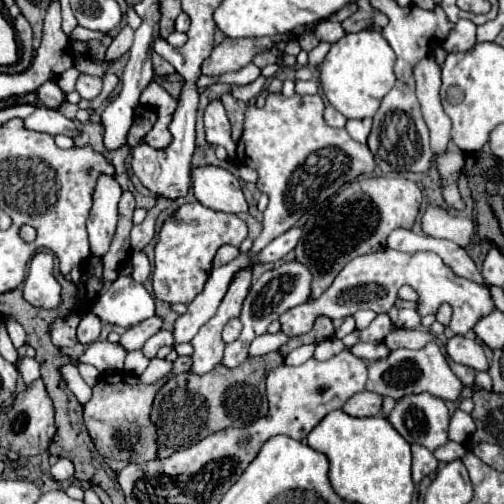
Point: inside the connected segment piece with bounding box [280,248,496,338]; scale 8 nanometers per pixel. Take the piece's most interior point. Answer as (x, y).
(371, 281)

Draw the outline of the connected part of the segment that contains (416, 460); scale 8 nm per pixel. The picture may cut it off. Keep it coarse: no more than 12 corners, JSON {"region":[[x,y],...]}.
{"region":[[412,444],[412,480],[436,472],[438,460],[428,448]]}

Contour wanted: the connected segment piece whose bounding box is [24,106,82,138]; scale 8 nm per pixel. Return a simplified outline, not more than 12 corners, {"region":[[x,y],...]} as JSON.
{"region":[[38,106],[26,128],[78,138],[82,134],[58,110]]}

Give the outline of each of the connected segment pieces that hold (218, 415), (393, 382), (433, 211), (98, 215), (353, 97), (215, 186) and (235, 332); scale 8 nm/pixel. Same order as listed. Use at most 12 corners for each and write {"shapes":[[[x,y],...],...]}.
{"shapes":[[[264,358],[156,394],[158,456],[268,414]],[[436,344],[398,348],[368,368],[366,390],[460,400]],[[430,206],[422,230],[464,248],[474,234],[474,220]],[[100,174],[86,222],[90,250],[104,256],[118,222],[116,176]],[[374,30],[346,34],[320,64],[328,102],[374,116],[396,84],[394,50]],[[218,166],[192,172],[194,196],[212,210],[242,214],[238,178]],[[238,318],[224,326],[222,338],[226,344],[240,336],[242,324]]]}

